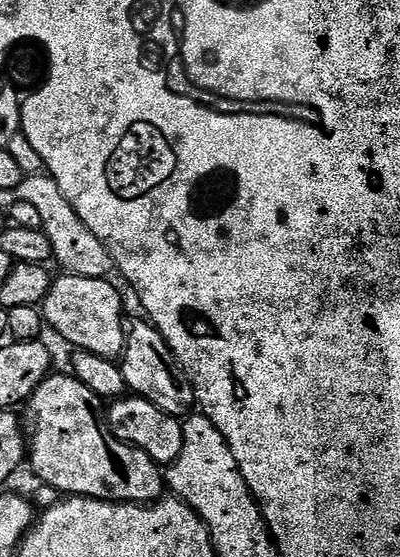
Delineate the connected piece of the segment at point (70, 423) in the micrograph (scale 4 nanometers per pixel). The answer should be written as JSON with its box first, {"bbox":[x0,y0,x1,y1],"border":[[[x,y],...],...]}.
{"bbox":[22,373,166,504],"border":[[[49,373],[42,384],[38,384],[38,388],[30,395],[26,405],[23,407],[22,413],[22,429],[26,435],[26,462],[32,470],[45,482],[48,486],[53,486],[56,490],[61,490],[61,495],[75,496],[77,498],[93,498],[99,502],[119,502],[121,504],[151,504],[160,501],[166,494],[166,474],[161,467],[157,466],[149,454],[142,452],[137,446],[129,446],[126,442],[120,442],[110,432],[107,421],[104,417],[106,414],[105,403],[94,392],[90,392],[90,388],[86,388],[86,384],[82,384],[77,378],[73,378],[71,373],[56,374]]]}

